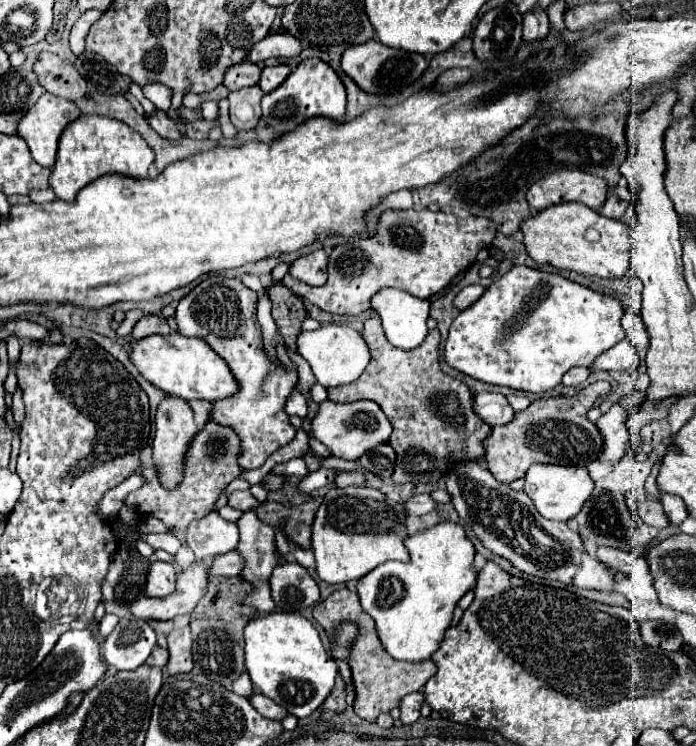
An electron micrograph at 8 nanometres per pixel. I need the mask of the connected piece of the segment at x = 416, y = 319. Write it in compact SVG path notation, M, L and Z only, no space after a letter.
M383 289L373 297L373 309L379 313L385 337L391 345L409 350L419 346L428 333L430 301L405 291Z

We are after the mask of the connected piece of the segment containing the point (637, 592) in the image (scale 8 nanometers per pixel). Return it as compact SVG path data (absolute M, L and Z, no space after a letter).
M599 547L595 557L603 565L611 567L615 575L627 579L627 599L631 601L631 613L639 623L645 619L663 619L669 623L675 621L675 613L669 607L661 605L657 599L657 591L649 575L651 571L645 559L609 547Z

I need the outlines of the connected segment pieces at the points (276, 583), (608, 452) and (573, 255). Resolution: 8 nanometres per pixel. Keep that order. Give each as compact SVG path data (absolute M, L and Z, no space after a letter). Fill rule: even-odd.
M295 561L279 563L271 573L269 585L275 605L283 611L299 613L319 601L319 587L315 579Z
M615 403L605 415L601 415L601 419L595 423L599 433L603 435L603 449L601 449L601 455L599 455L599 461L603 463L615 463L623 457L625 453L625 447L627 447L627 425L625 425L625 419L629 415L625 413L625 409Z
M559 203L539 211L535 217L523 221L521 231L525 235L523 243L529 255L539 265L553 265L557 269L569 269L583 275L597 275L603 279L623 277L631 269L631 227L607 219L583 203ZM587 229L597 229L601 233L599 243L589 243L585 239Z

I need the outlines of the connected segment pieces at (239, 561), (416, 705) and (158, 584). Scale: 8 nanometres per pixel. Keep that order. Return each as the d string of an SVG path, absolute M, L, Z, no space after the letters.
M233 549L231 553L223 553L223 557L215 557L209 569L211 575L225 575L225 577L237 577L241 575L241 571L243 571L243 557L237 549Z
M411 693L411 695L403 697L403 701L401 701L401 721L405 725L415 723L419 719L419 709L421 709L423 699L425 699L423 693Z
M153 561L147 573L145 595L147 597L167 597L175 591L175 567L171 563Z

